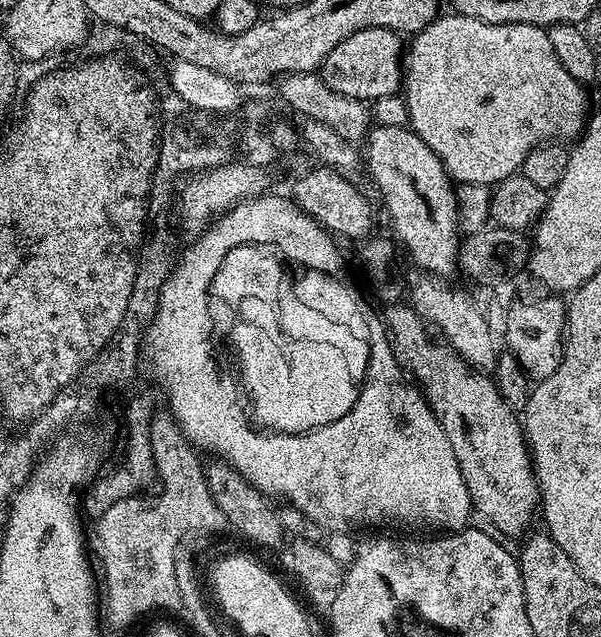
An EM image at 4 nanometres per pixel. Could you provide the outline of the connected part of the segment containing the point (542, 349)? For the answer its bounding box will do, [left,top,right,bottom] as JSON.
[505,297,567,381]

